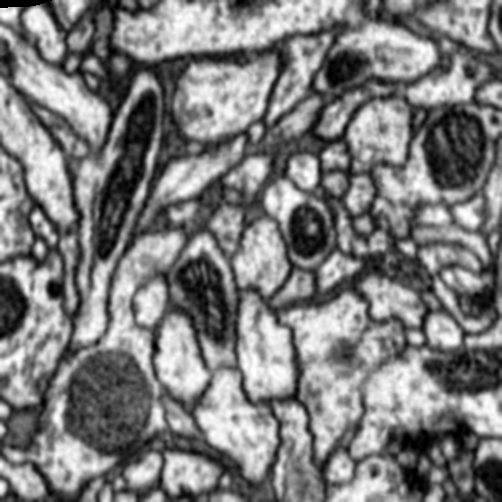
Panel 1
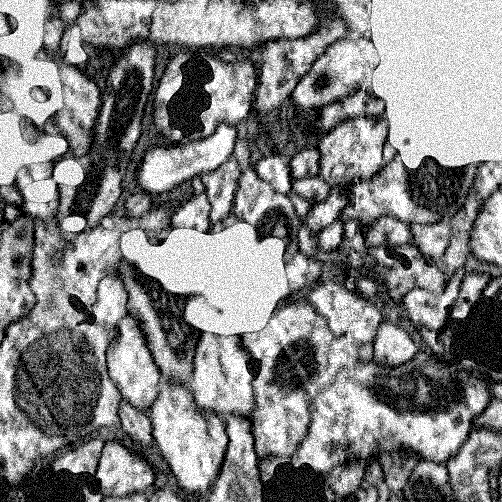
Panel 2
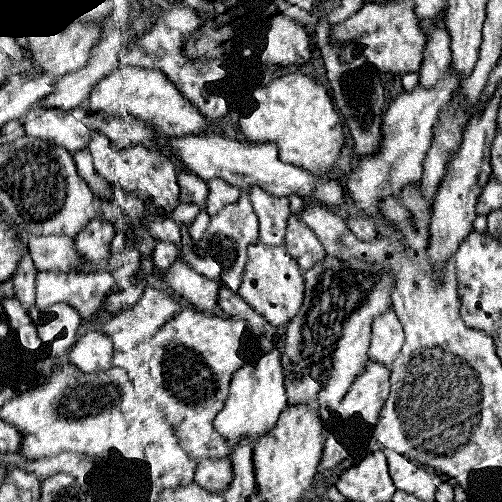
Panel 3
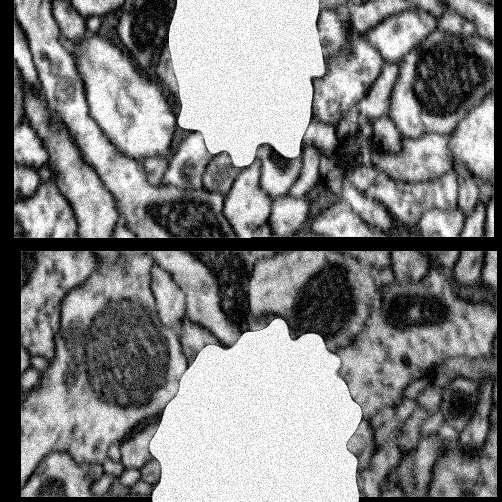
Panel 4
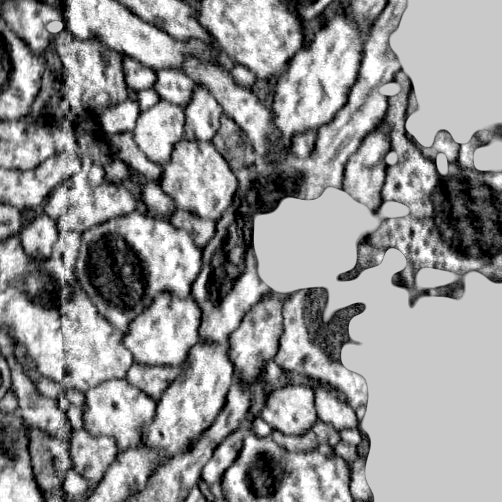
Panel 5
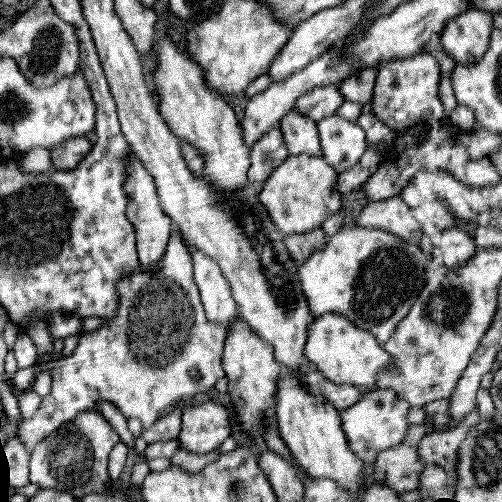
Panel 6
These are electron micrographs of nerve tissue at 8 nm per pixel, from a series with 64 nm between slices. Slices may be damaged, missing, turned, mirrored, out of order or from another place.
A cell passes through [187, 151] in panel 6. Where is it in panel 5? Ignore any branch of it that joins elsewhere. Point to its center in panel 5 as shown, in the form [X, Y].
[302, 145]

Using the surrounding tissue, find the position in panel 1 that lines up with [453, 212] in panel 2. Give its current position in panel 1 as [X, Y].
[480, 187]

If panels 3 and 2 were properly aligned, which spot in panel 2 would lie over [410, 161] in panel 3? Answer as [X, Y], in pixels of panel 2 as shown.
[80, 142]

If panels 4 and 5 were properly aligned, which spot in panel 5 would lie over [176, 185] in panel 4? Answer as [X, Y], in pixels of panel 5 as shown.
[279, 154]

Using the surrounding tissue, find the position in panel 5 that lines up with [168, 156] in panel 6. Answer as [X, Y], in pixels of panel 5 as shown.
[334, 145]

